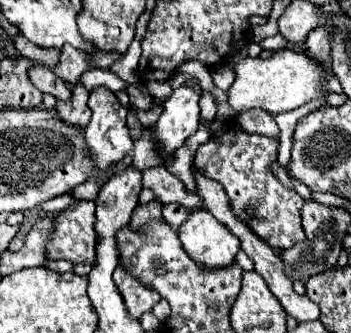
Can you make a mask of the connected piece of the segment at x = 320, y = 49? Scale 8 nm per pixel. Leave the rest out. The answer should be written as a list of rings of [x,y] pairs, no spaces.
[[[327,25],[311,31],[309,39],[305,41],[305,55],[311,53],[311,59],[317,63],[329,63],[329,41],[331,41],[331,29]]]

